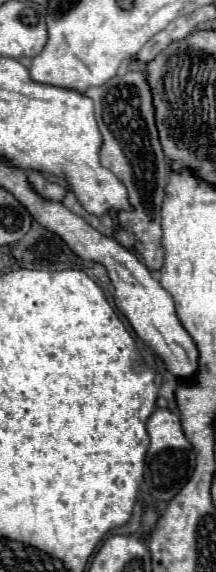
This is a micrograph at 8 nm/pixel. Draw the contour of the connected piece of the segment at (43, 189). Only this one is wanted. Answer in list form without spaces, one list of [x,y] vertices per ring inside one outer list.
[[[30,172],[30,174],[28,174],[28,182],[30,182],[30,186],[34,188],[36,194],[40,194],[42,198],[52,200],[52,202],[60,202],[60,200],[64,198],[64,194],[66,194],[66,190],[64,190],[62,186],[48,182],[48,180],[46,180],[42,174],[38,174],[38,172]]]

